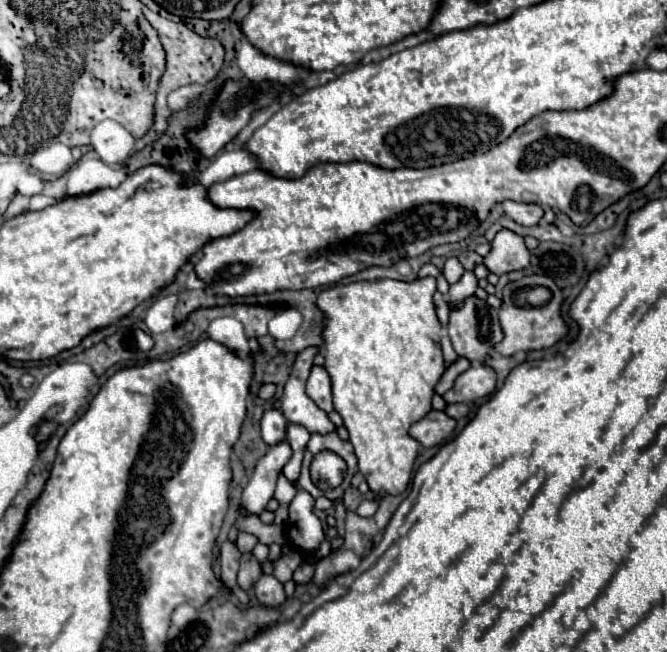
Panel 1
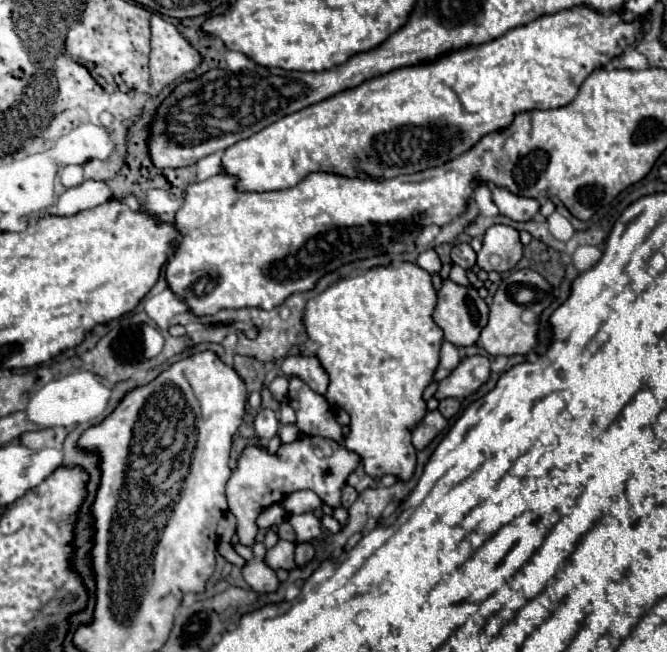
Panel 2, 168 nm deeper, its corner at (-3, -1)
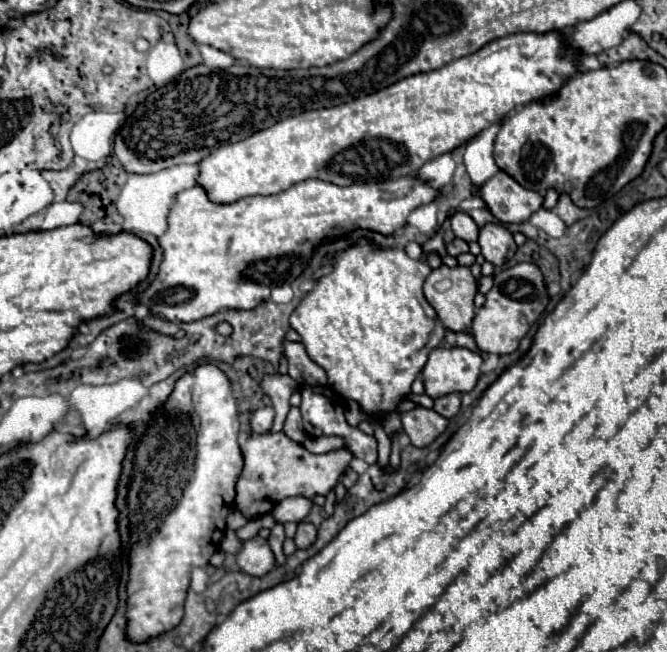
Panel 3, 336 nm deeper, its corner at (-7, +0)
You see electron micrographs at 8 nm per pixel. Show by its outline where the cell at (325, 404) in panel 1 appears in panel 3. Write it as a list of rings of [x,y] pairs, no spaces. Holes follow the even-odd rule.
[[[283,341],[283,353],[289,361],[289,375],[299,385],[327,385],[327,373],[309,359],[305,347],[297,341]]]

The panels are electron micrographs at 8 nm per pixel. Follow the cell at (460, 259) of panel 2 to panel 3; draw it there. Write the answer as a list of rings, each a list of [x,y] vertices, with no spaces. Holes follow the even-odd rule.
[[[453,239],[453,241],[445,243],[445,251],[447,251],[449,255],[457,257],[457,255],[461,255],[461,253],[467,253],[469,247],[467,247],[467,243],[465,243],[463,239]]]

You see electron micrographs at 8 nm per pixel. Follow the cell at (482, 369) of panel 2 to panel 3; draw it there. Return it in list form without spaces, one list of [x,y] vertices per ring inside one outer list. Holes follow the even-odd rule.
[[[437,347],[431,351],[421,377],[431,399],[471,391],[481,375],[481,355],[461,347]]]

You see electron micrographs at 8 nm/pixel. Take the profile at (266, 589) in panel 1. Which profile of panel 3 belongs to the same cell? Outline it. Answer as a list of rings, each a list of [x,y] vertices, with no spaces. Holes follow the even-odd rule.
[[[253,537],[241,541],[241,549],[237,553],[237,565],[245,573],[253,577],[261,577],[275,567],[275,557],[263,537]]]

